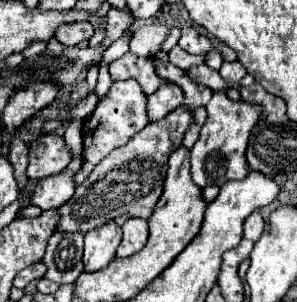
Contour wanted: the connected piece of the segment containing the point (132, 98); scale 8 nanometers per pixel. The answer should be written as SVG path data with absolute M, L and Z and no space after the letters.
M134 79L114 83L108 97L100 99L94 113L84 121L84 163L76 173L76 183L82 183L82 177L88 175L94 165L98 165L110 151L114 151L114 147L126 145L132 135L136 135L146 125L146 95L142 95L138 83L134 83Z

